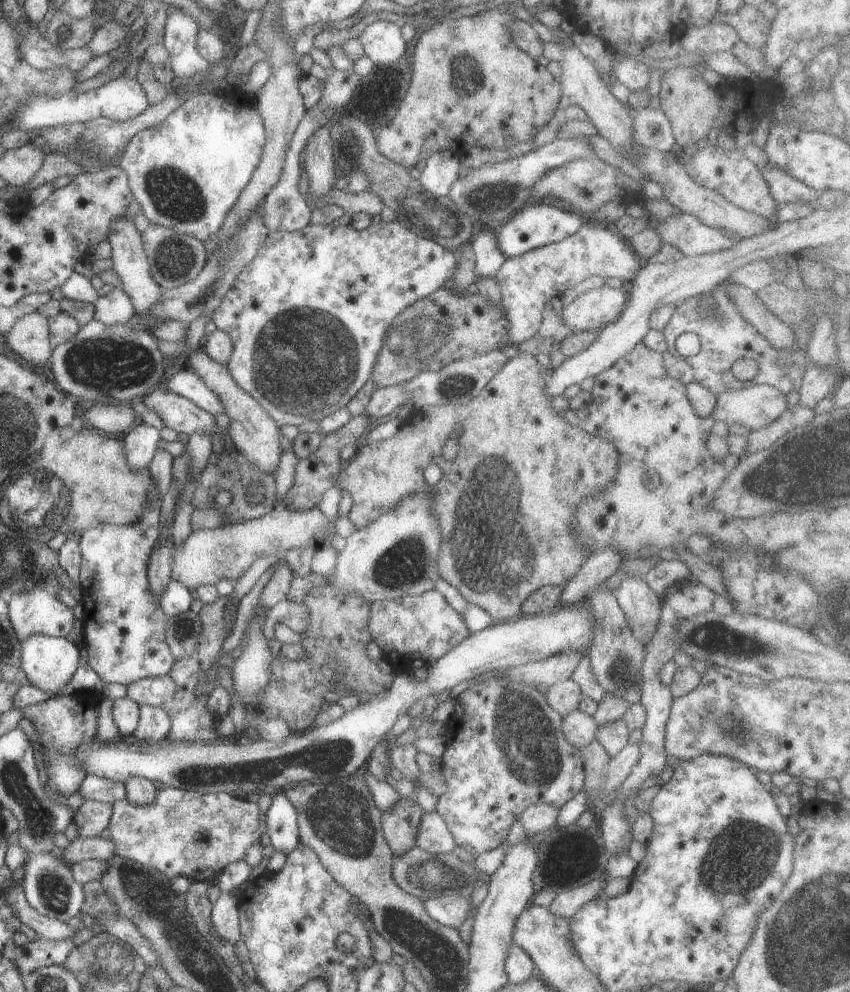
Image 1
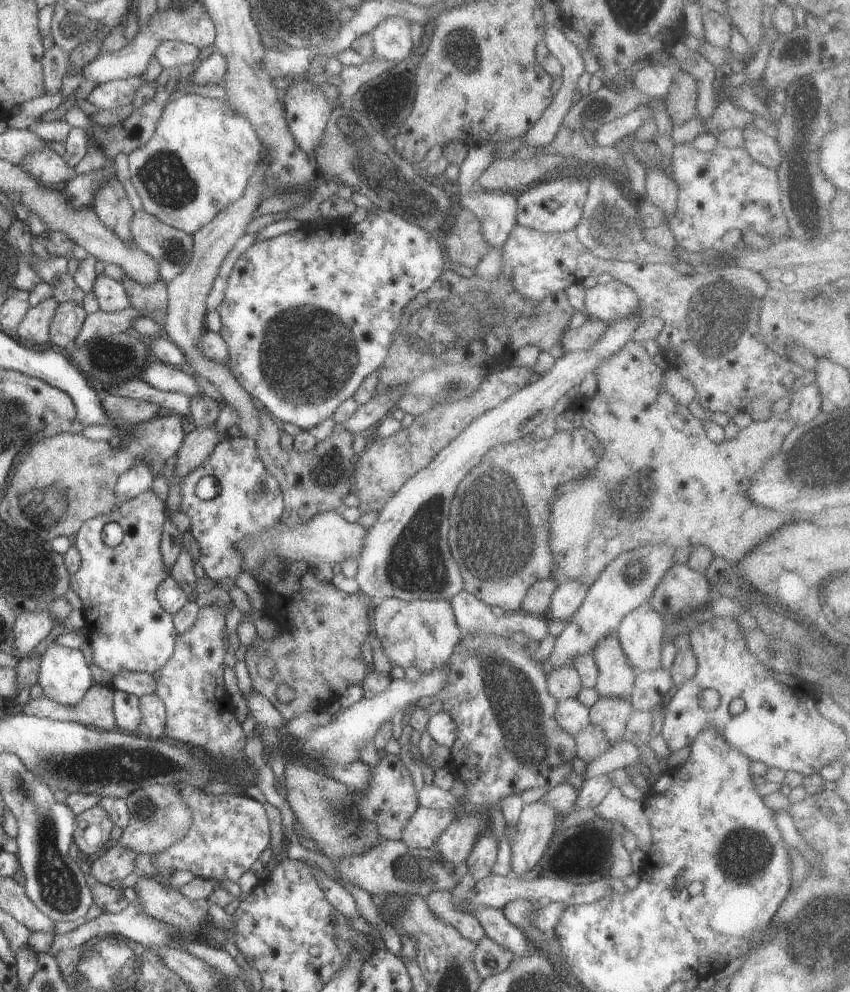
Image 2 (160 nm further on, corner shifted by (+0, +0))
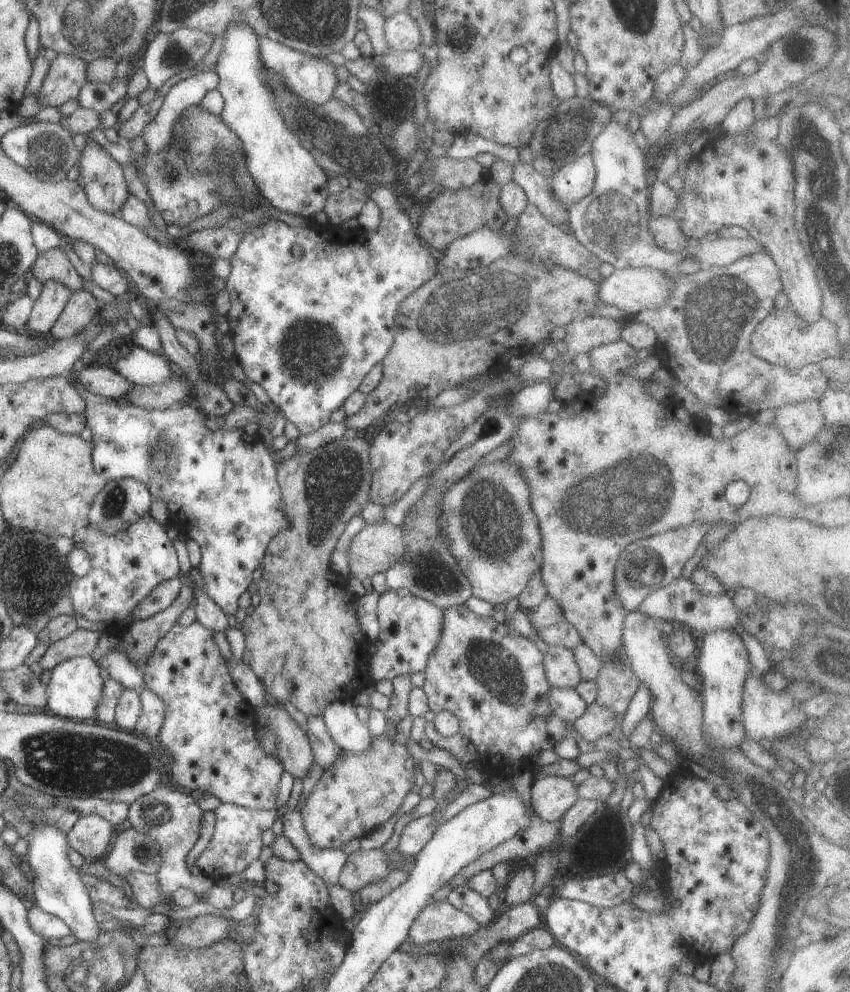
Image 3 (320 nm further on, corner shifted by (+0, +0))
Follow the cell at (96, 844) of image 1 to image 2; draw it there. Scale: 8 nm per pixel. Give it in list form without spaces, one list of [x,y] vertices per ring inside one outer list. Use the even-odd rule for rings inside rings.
[[[156,784],[131,791],[124,797],[129,814],[127,826],[112,844],[119,843],[136,853],[156,855],[182,839],[190,827],[190,810],[178,792],[179,788],[173,784]]]

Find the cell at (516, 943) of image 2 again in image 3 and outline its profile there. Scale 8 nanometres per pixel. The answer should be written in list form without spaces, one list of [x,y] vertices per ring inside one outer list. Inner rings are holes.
[[[466,886],[451,889],[445,900],[451,906],[468,914],[480,924],[493,920],[495,912],[489,907],[487,899],[478,895],[475,891],[468,889]]]

